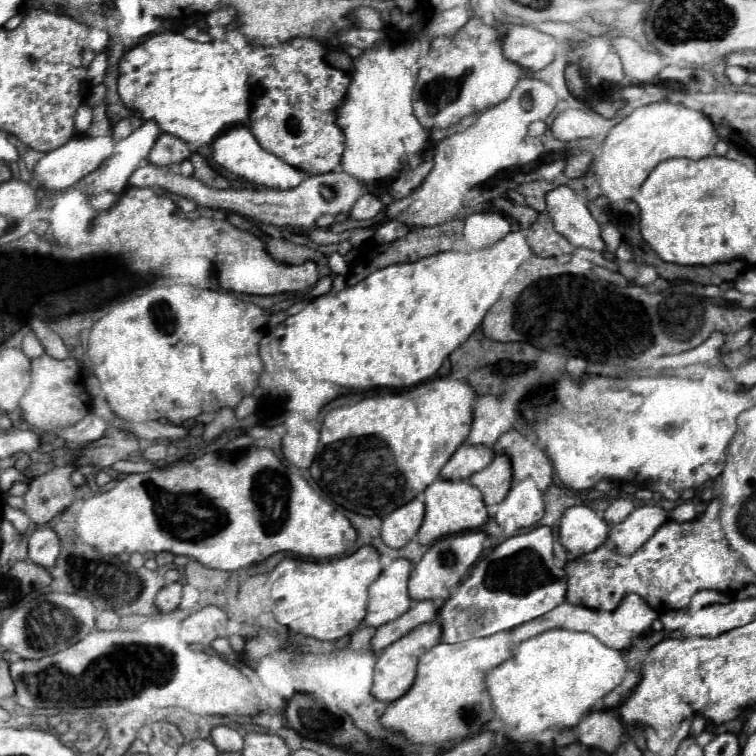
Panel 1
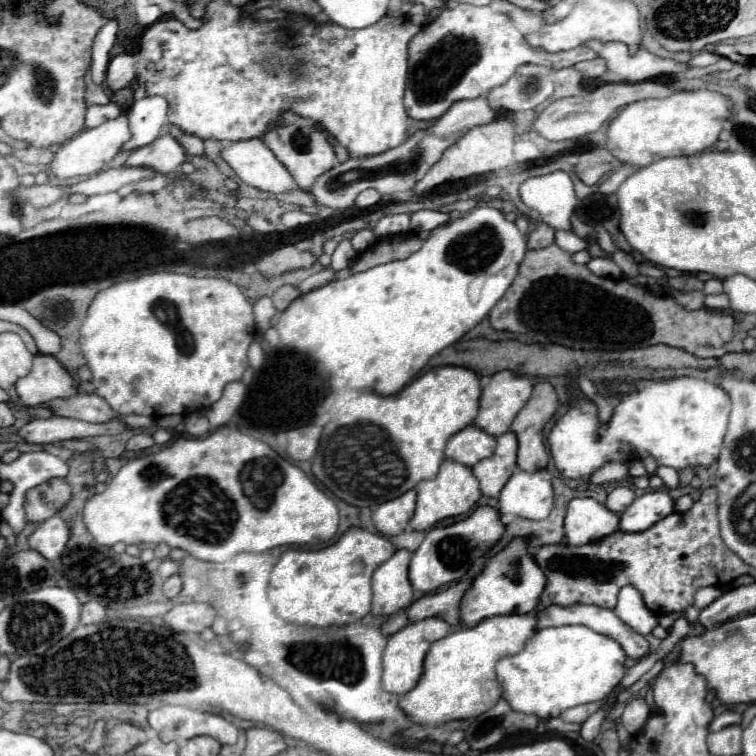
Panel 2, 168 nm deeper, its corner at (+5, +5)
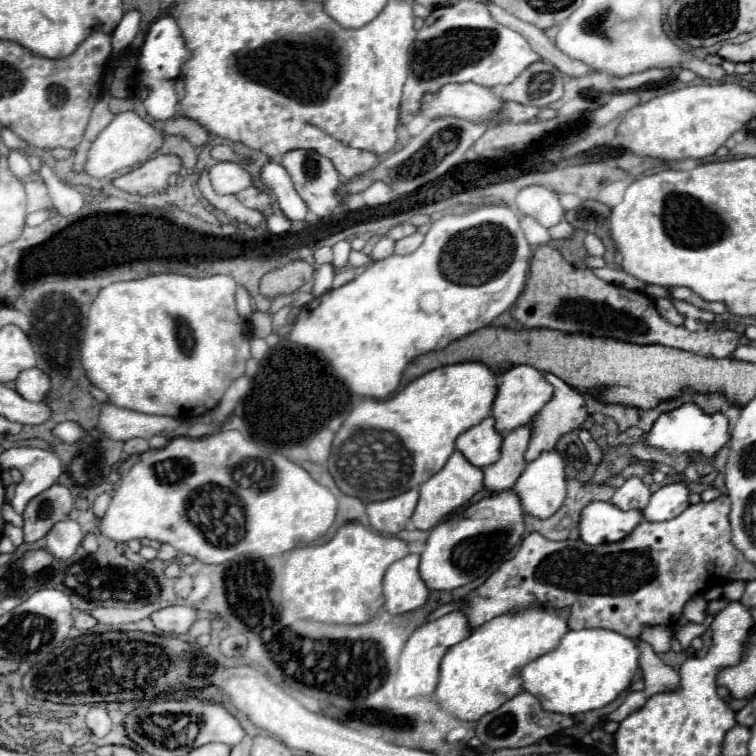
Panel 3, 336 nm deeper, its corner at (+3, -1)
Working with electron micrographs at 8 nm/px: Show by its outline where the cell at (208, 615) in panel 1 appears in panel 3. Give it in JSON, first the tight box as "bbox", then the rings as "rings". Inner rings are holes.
{"bbox":[151,606,197,634],"rings":[[[167,606],[157,610],[151,620],[163,634],[187,634],[197,620],[197,610],[191,606]]]}

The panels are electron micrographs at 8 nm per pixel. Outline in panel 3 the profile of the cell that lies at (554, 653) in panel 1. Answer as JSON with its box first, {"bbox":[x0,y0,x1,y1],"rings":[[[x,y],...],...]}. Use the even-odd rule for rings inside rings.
{"bbox":[521,630,639,714],"rings":[[[569,630],[561,644],[521,670],[523,690],[533,694],[547,712],[583,714],[613,702],[633,680],[639,662],[637,642],[611,630]]]}

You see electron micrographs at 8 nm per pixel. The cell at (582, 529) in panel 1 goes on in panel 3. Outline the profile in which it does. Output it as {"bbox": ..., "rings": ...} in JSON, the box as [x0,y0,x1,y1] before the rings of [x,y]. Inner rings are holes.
{"bbox":[579,502,641,546],"rings":[[[591,502],[581,510],[579,540],[591,546],[619,542],[641,522],[641,512],[625,512],[611,502]]]}

